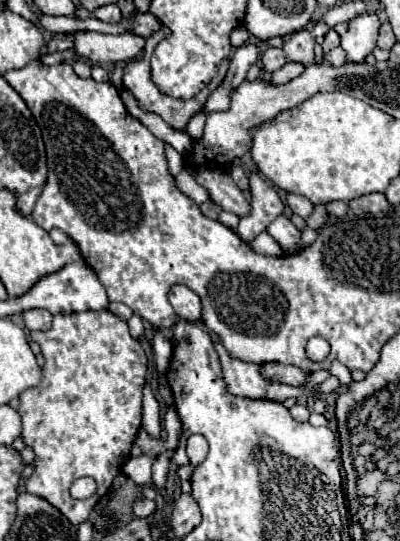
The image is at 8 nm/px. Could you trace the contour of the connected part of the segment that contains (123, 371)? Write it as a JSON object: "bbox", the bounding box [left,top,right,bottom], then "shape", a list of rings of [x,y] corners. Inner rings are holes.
{"bbox":[19,311,147,525],"shape":[[[85,311],[71,315],[55,315],[47,331],[31,331],[31,339],[41,345],[45,365],[43,379],[37,387],[19,395],[19,415],[23,419],[25,445],[35,451],[35,473],[27,479],[25,489],[43,497],[57,507],[73,525],[83,523],[95,503],[111,489],[111,481],[121,473],[123,463],[129,459],[131,445],[141,427],[141,395],[147,375],[147,355],[137,339],[129,335],[129,327],[111,311]],[[79,477],[93,477],[97,481],[97,495],[77,501],[69,495],[69,487]]]}

